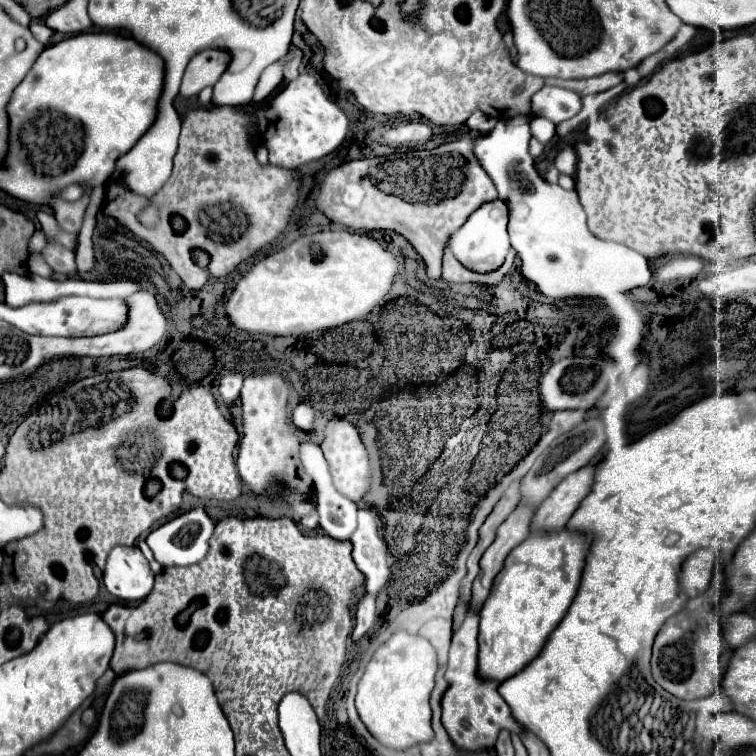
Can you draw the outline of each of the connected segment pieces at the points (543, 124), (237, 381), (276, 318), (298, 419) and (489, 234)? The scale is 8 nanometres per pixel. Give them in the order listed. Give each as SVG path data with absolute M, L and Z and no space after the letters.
M534 117L532 123L530 123L530 129L532 129L532 135L540 141L540 143L550 143L552 137L554 137L554 123L548 121L548 119L542 119L542 117Z
M228 371L228 373L224 373L224 377L220 379L218 389L220 389L220 395L222 395L222 399L224 399L226 405L232 405L232 401L240 395L242 379L244 379L244 375L242 375L240 371Z
M320 231L256 263L236 285L226 313L238 329L266 335L304 335L366 319L390 293L398 259L378 239L352 231Z
M306 401L294 407L294 411L292 411L292 423L300 431L312 431L312 421L314 421L314 409Z
M496 199L490 203L480 205L480 209L476 209L468 221L450 237L448 245L452 249L452 253L456 255L456 259L466 265L472 271L494 271L498 269L510 249L510 241L508 241L508 205L504 205L504 201Z

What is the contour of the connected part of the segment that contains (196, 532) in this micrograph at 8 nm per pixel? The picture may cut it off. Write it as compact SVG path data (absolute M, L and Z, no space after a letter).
M196 507L168 523L164 523L162 527L154 529L148 537L146 543L154 553L154 559L162 565L162 567L182 567L182 565L194 565L198 561L204 559L204 555L208 553L208 539L214 531L214 523L212 519L206 515L204 507Z

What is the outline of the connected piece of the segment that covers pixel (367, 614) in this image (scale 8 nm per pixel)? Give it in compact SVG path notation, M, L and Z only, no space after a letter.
M366 593L356 607L356 627L352 633L352 641L358 643L368 631L374 629L374 623L376 623L376 605L374 599Z

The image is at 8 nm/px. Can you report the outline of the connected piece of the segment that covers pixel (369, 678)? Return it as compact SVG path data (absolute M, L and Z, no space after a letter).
M404 631L394 633L372 657L358 683L356 709L368 731L390 749L408 749L432 739L430 693L438 671L436 651L430 641Z

